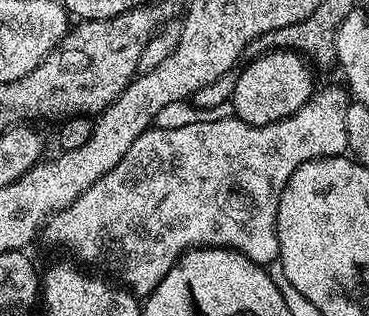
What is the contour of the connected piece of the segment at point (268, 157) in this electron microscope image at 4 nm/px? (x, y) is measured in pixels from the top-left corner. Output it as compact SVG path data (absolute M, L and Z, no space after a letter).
M335 85L322 89L311 94L305 107L277 123L250 125L228 115L216 121L196 119L176 129L146 129L111 171L101 175L87 191L73 199L73 203L47 220L41 230L42 240L68 249L72 253L70 256L84 266L96 265L104 269L99 270L104 274L112 273L107 275L140 299L155 290L157 283L165 279L168 271L189 249L232 249L264 267L270 266L270 261L278 262L279 194L289 183L293 171L297 171L303 161L338 157L348 152L345 127L348 90L338 89Z

